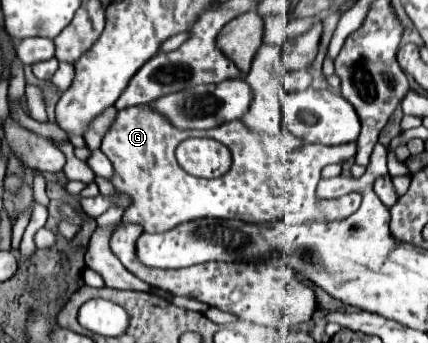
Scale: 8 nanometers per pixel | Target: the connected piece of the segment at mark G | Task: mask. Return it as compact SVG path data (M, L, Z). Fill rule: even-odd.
M135 105L127 107L117 113L117 119L109 133L105 135L101 143L101 151L109 157L109 161L115 167L115 175L111 177L111 183L117 191L123 191L131 195L133 203L125 211L121 223L141 223L147 233L161 233L175 229L181 223L197 221L197 219L239 219L247 223L275 223L277 219L283 219L285 215L293 215L293 207L299 209L301 221L339 221L349 215L353 215L361 205L361 195L351 193L343 195L339 199L319 199L315 195L315 185L305 183L305 179L317 181L321 177L321 169L325 165L337 163L343 165L357 153L357 143L347 145L303 145L303 149L291 155L285 155L283 159L273 157L273 165L265 155L265 137L251 133L243 121L231 121L223 123L215 129L197 131L197 129L177 129L163 117L161 113L153 111L147 105ZM189 137L211 137L221 141L225 147L229 147L233 155L233 169L229 169L219 179L199 179L189 173L185 173L177 159L175 159L175 147ZM273 173L277 175L277 183L305 183L305 197L299 197L299 203L293 203L293 197L285 193L285 189L277 187L273 183Z

